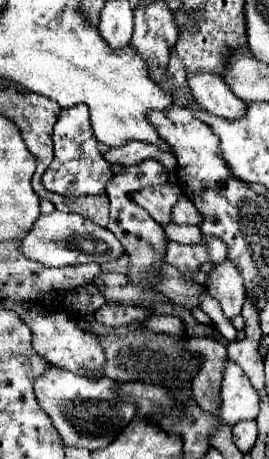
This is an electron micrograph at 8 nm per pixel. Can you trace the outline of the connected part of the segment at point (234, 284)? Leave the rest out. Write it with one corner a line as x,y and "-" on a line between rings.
229,260
213,264
213,270
207,274
205,282
207,292
221,304
227,318
241,314
241,306
245,300
243,280
237,266

